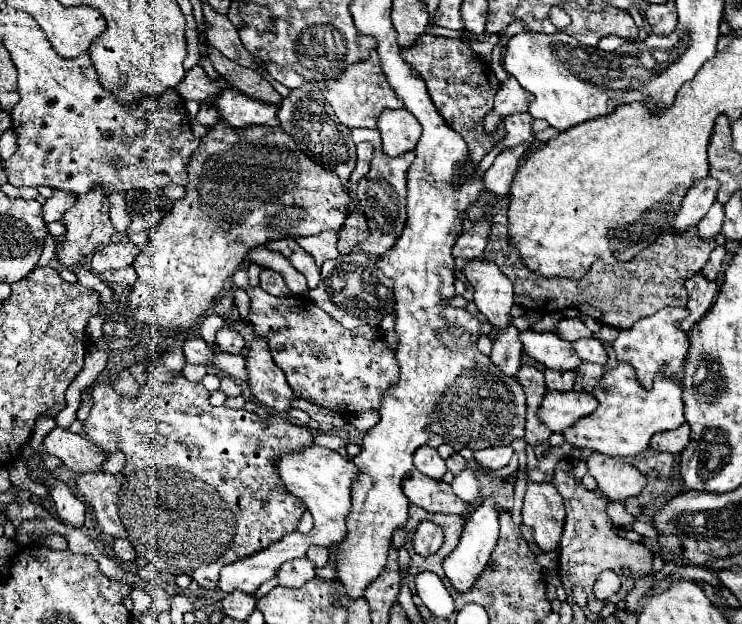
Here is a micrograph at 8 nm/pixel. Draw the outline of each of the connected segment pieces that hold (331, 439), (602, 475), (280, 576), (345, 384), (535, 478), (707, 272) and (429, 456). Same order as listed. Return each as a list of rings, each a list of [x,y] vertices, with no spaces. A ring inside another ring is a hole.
[[[319,433],[313,437],[313,443],[321,445],[321,447],[327,447],[327,449],[339,449],[343,445],[347,445],[345,439],[337,437],[337,435],[325,435],[325,433]]]
[[[593,453],[587,461],[587,469],[595,477],[599,489],[611,501],[625,503],[627,499],[637,497],[647,485],[645,475],[637,467],[621,459]]]
[[[293,559],[293,561],[287,561],[277,571],[277,581],[279,585],[285,585],[285,587],[301,587],[307,581],[311,581],[313,575],[315,575],[315,567],[309,559]]]
[[[247,287],[247,295],[253,331],[267,341],[295,397],[335,413],[379,409],[383,393],[399,379],[399,365],[377,327],[363,325],[349,331],[307,297],[273,297],[261,287]]]
[[[563,443],[559,447],[549,447],[547,453],[537,461],[535,469],[529,469],[525,467],[525,473],[529,477],[529,481],[533,483],[549,483],[553,479],[553,471],[555,471],[555,465],[561,461],[561,459],[567,459],[571,457],[571,451],[575,447],[571,443]]]
[[[715,247],[715,249],[711,251],[709,261],[707,261],[705,267],[701,269],[701,273],[705,275],[705,279],[715,281],[715,279],[719,277],[719,273],[721,273],[721,269],[723,269],[723,259],[725,259],[725,249],[723,249],[723,247]]]
[[[423,445],[421,449],[415,451],[415,469],[431,479],[441,479],[447,473],[445,461],[437,453],[437,449]]]

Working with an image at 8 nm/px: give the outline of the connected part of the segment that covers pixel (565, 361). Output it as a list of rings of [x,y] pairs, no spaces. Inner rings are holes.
[[[523,331],[521,335],[523,349],[529,357],[543,363],[547,369],[557,371],[575,371],[583,361],[575,355],[575,349],[569,341],[559,339],[553,333],[535,333]]]

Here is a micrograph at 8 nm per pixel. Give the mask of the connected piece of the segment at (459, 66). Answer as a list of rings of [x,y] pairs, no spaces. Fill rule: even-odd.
[[[425,33],[415,41],[415,45],[401,49],[401,55],[405,63],[411,65],[411,69],[425,81],[427,93],[439,115],[453,131],[457,131],[465,139],[469,147],[469,163],[465,161],[465,167],[459,167],[459,171],[455,171],[453,175],[453,187],[459,187],[473,173],[475,165],[505,137],[503,123],[499,123],[497,131],[493,133],[487,133],[483,127],[483,119],[493,109],[493,99],[501,83],[497,81],[497,77],[493,79],[489,65],[479,55],[475,55],[471,47],[459,37],[447,39]]]

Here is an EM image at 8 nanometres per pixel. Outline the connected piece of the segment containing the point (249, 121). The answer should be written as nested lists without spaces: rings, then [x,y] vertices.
[[[233,87],[225,89],[217,97],[215,107],[219,111],[219,117],[235,129],[251,127],[251,125],[269,125],[269,127],[279,125],[277,107],[269,107],[267,103],[257,103],[255,99],[241,95]]]

